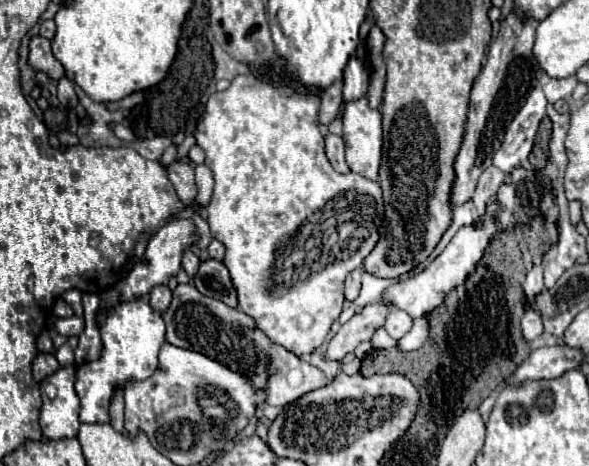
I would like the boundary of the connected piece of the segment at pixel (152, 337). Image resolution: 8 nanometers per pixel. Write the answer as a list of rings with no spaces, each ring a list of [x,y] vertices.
[[[133,299],[119,303],[107,313],[105,321],[99,325],[101,335],[101,357],[77,367],[75,391],[81,399],[81,423],[109,423],[109,401],[117,391],[117,385],[125,387],[127,381],[145,381],[153,375],[159,365],[159,349],[165,343],[165,321],[149,303]]]

